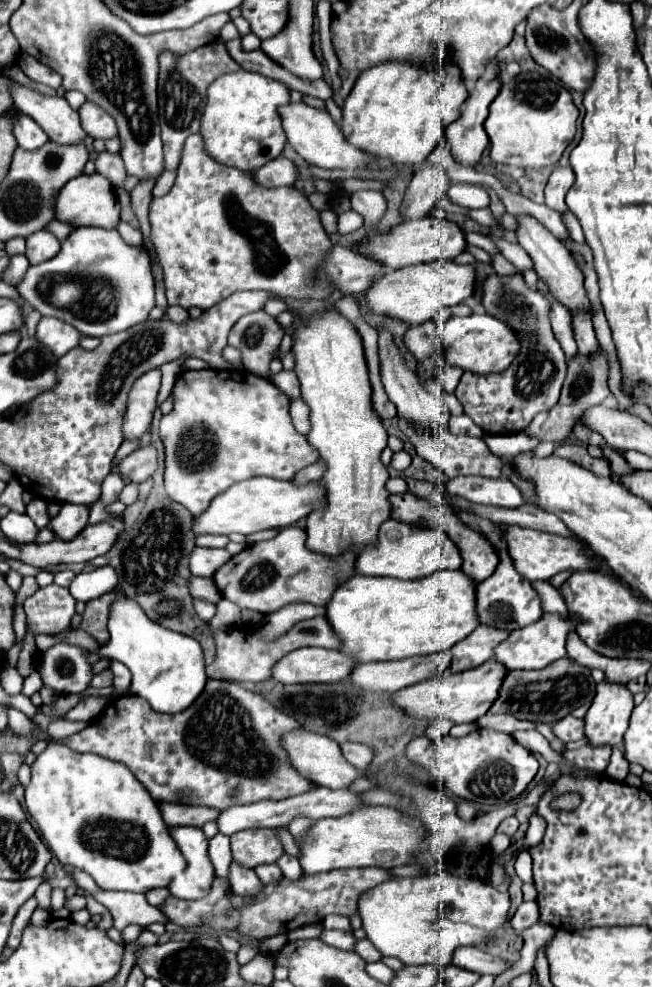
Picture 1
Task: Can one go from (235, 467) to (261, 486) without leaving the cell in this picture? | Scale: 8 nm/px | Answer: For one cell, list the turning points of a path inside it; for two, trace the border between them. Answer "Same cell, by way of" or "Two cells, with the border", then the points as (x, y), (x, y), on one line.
Two cells, with the border (195, 517), (198, 517), (218, 494), (227, 490), (230, 486), (242, 482), (242, 480), (256, 476), (291, 480)

